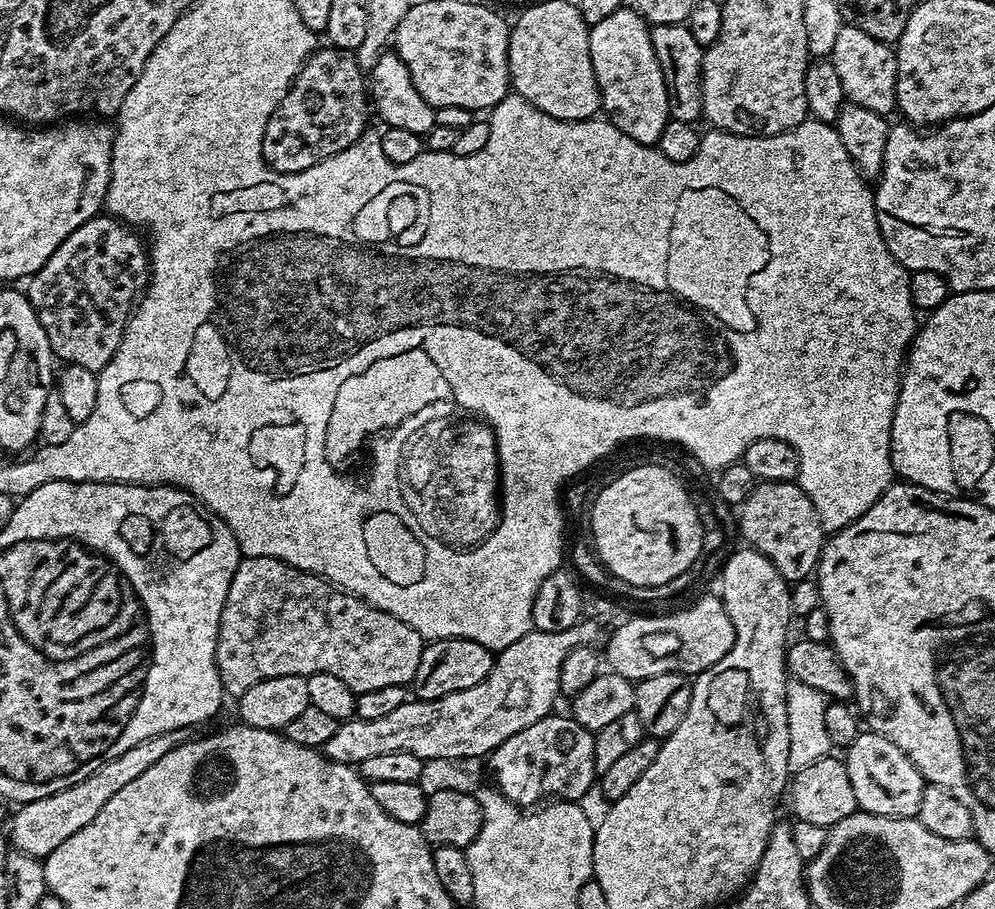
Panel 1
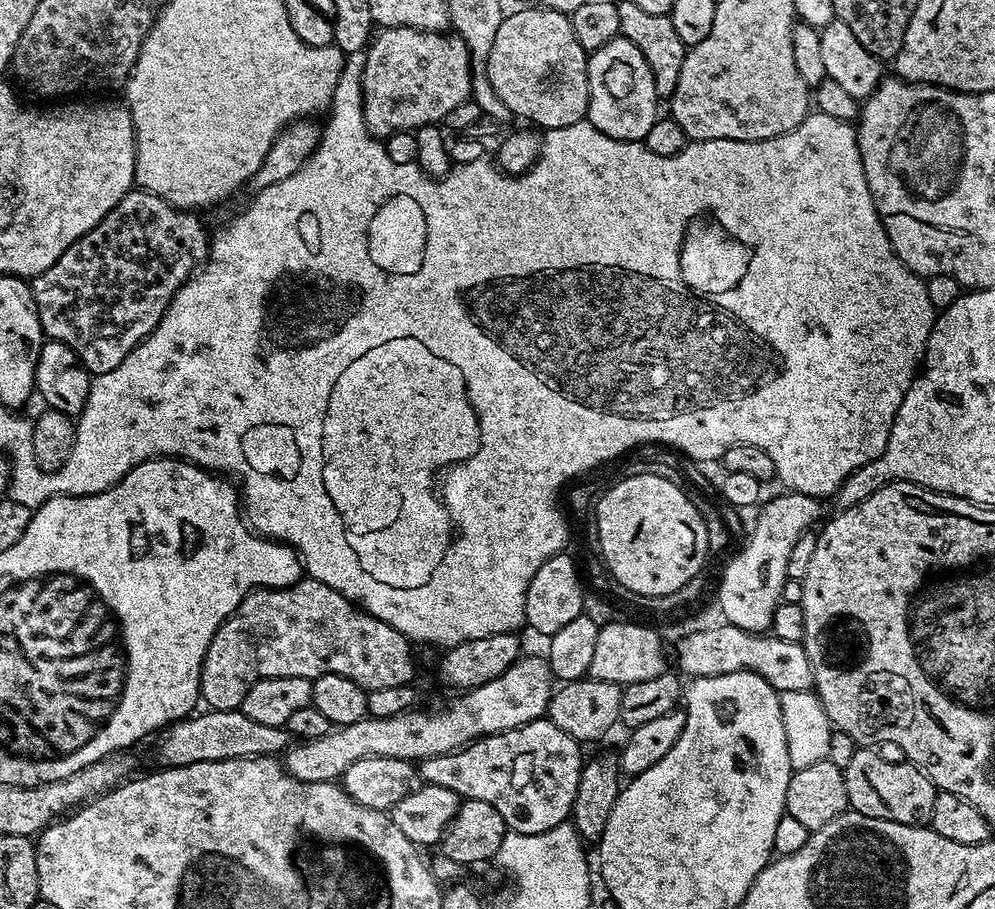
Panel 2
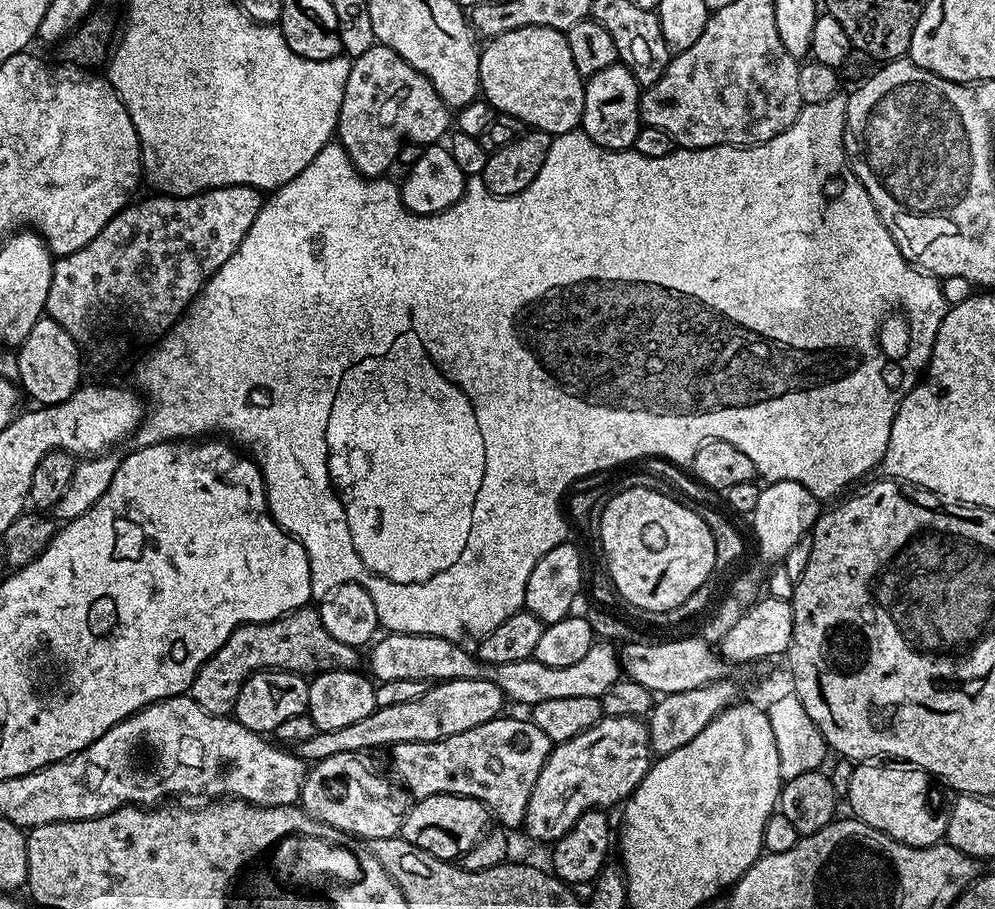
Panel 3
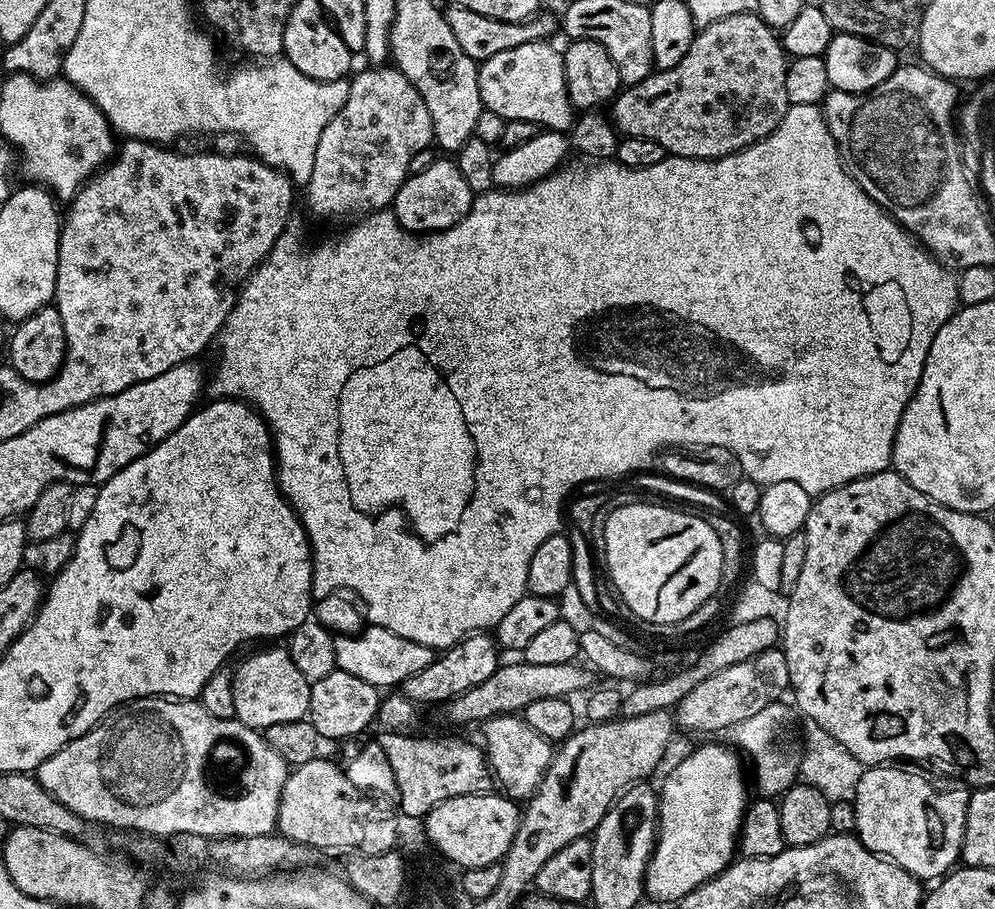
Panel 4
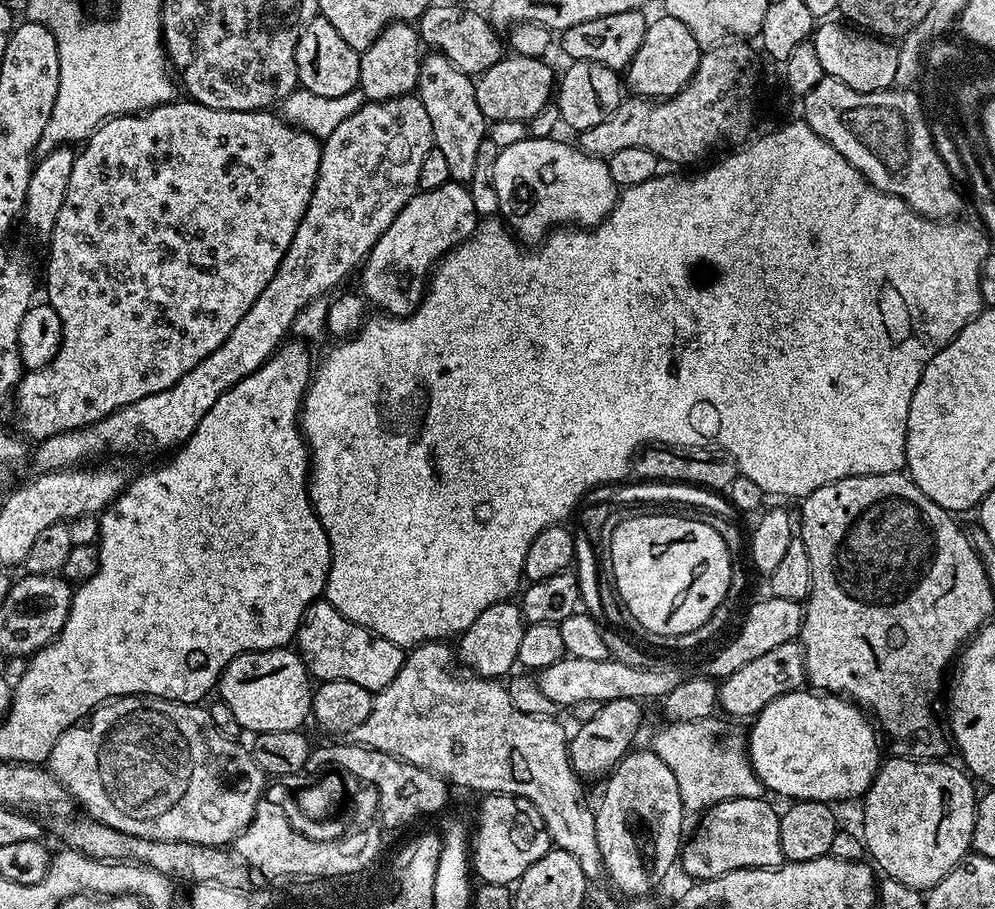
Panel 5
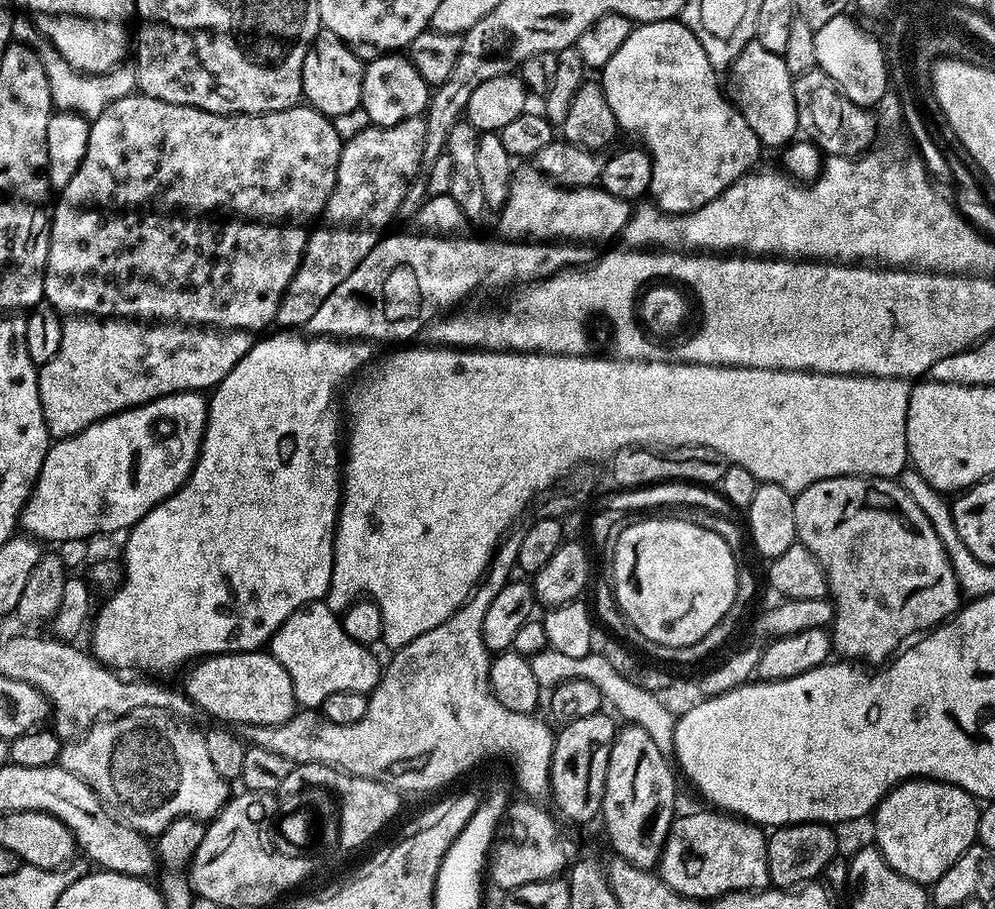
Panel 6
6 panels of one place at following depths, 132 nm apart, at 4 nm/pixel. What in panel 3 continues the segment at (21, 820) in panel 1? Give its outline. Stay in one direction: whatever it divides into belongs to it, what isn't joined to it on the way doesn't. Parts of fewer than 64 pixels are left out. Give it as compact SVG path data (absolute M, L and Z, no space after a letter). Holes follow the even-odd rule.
M441 680L433 683L418 698L394 706L375 708L366 718L342 730L317 732L314 738L306 738L295 745L294 751L301 760L315 762L330 758L334 754L347 752L367 753L368 748L384 748L402 742L434 742L462 734L462 730L474 730L482 722L490 722L505 711L506 697L494 682L485 680Z

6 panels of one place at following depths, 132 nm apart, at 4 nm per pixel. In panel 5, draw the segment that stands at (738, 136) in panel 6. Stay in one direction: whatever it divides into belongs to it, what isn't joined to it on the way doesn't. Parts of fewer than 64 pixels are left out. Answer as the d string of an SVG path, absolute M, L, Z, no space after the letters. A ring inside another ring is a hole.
M657 15L657 20L653 19L646 30L646 38L640 46L634 58L629 62L626 69L626 88L629 93L640 98L667 98L676 96L690 82L694 70L698 66L702 55L702 46L678 22L678 18Z

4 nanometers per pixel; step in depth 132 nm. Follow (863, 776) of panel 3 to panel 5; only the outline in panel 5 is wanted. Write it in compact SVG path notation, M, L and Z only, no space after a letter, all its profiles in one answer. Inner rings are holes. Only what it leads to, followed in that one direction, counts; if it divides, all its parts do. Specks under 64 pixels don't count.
M904 756L885 759L862 797L865 808L863 841L871 863L881 873L884 871L887 879L902 882L902 886L917 890L933 888L939 880L946 878L946 874L950 874L953 866L969 855L978 799L975 787L973 777L960 766L955 768L940 760L907 760Z

